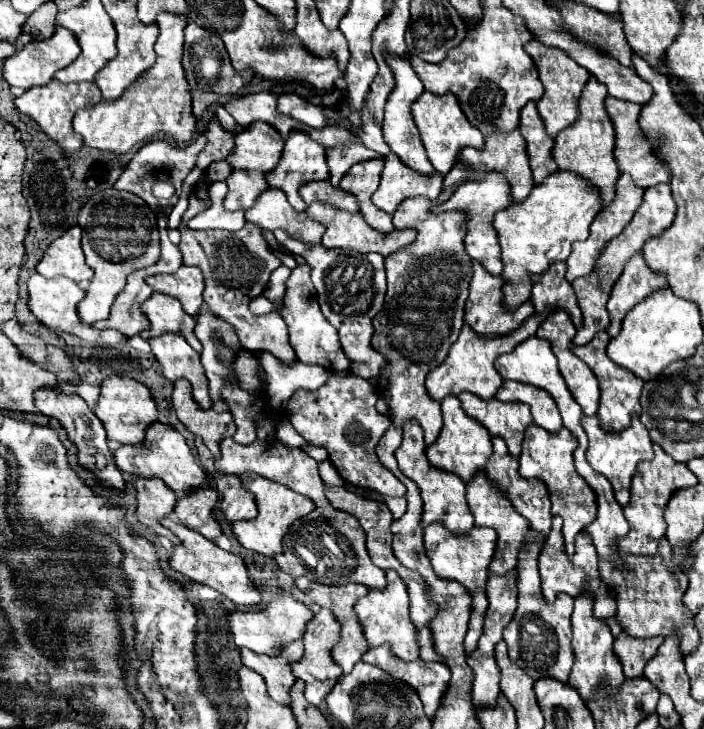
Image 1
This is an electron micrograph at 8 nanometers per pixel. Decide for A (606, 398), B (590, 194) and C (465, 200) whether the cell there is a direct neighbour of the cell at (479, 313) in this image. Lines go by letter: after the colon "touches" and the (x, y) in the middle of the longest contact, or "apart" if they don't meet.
A: apart
B: touches (503, 296)
C: touches (485, 268)

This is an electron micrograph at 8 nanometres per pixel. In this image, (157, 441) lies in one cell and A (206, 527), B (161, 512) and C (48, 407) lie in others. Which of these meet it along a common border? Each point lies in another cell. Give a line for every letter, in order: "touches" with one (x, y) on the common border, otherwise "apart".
A: touches (194, 491)
B: touches (162, 480)
C: touches (115, 464)

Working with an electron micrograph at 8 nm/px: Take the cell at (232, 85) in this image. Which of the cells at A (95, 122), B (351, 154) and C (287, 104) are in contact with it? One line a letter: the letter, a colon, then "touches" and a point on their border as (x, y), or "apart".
A: touches (185, 72)
B: apart
C: apart

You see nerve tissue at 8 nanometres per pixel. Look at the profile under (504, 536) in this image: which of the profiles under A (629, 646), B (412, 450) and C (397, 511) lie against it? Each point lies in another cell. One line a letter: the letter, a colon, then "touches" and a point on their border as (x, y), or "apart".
A: apart
B: touches (468, 505)
C: apart

